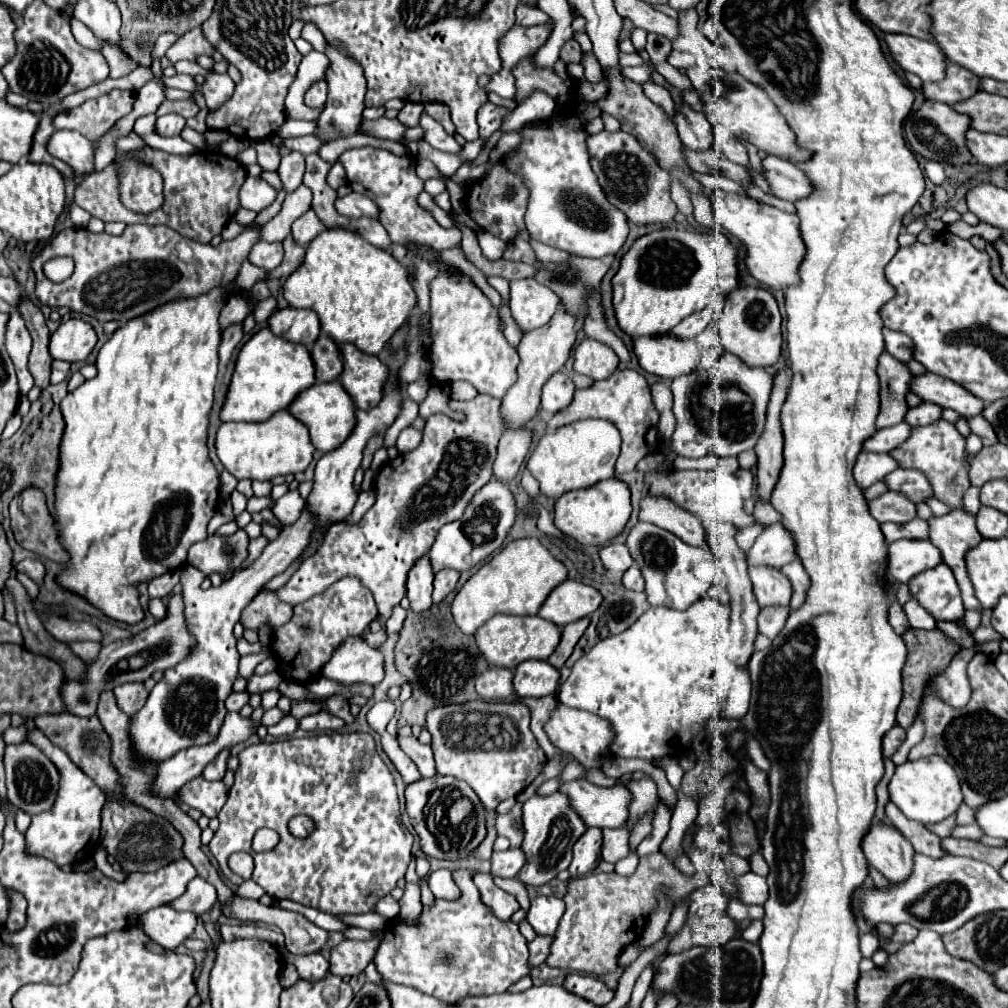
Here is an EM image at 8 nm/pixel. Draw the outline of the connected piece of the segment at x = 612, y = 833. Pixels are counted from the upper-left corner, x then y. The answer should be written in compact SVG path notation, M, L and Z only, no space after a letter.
M625 826L623 828L605 828L603 830L603 848L601 848L603 860L615 864L617 860L627 858L627 854L631 854L629 830Z

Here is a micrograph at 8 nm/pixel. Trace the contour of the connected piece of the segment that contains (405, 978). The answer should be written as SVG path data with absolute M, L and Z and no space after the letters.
M467 870L453 872L453 878L461 888L459 900L435 900L433 908L423 908L419 926L405 926L399 920L393 920L387 926L387 936L375 954L377 970L383 980L411 986L445 1002L459 1002L467 996L489 996L505 992L511 984L531 974L527 940L523 938L515 922L499 920L497 916L491 916L491 912L487 912L487 906L481 902L477 886L473 884L473 876Z

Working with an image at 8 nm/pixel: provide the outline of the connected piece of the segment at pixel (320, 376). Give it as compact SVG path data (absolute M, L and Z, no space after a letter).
M321 334L317 338L317 342L313 344L311 358L313 358L313 364L315 364L317 382L331 382L343 370L339 344L333 338L329 338L327 334Z

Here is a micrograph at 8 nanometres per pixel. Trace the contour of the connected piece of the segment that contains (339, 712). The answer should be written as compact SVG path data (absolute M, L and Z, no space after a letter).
M333 695L325 702L329 713L342 718L346 724L351 724L355 717L350 713L350 704L347 698L340 695Z

